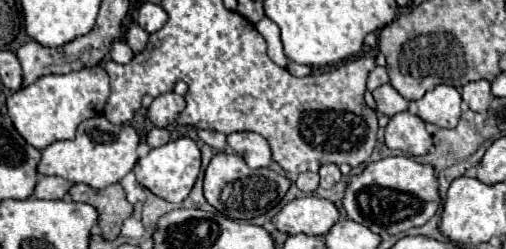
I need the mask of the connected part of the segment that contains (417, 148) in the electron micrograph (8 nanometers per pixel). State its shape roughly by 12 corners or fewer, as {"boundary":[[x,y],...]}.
{"boundary":[[410,112],[392,116],[384,138],[390,150],[426,154],[430,134]]}

